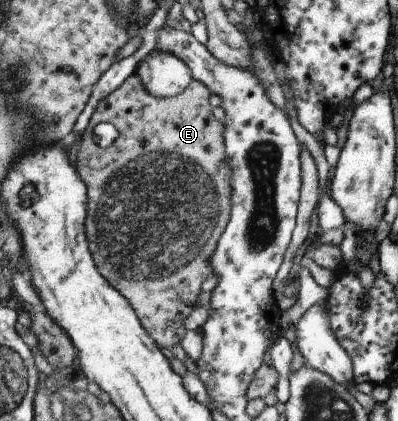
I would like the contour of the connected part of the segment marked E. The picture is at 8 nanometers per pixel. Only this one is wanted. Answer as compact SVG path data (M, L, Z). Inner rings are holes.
M133 72L117 89L111 94L103 98L99 102L99 106L95 109L86 130L83 132L82 145L78 152L78 158L75 162L76 167L80 170L81 176L88 184L88 241L92 250L97 268L101 274L116 288L124 293L125 298L136 309L137 316L149 334L158 342L160 347L168 351L175 344L179 344L185 336L185 328L183 322L187 320L187 316L197 307L197 298L201 294L203 282L214 274L212 267L212 256L215 254L217 245L220 243L221 235L228 227L231 210L232 210L232 192L231 170L228 165L228 156L226 155L226 138L225 125L215 116L213 116L213 108L211 108L212 92L206 84L200 80L193 79L193 82L187 87L187 90L181 92L180 95L161 98L153 96L152 93L145 88L139 75ZM101 122L112 123L118 131L118 137L108 147L97 146L97 142L93 140L93 130L97 124Z

